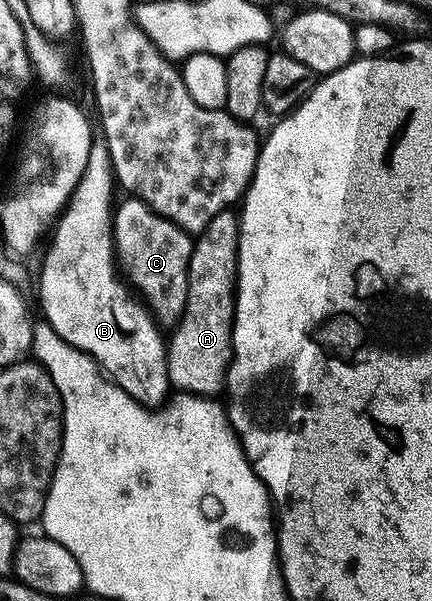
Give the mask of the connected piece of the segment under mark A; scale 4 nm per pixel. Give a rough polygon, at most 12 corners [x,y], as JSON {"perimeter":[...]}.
{"perimeter":[[239,216],[195,238],[166,341],[179,392],[221,392],[232,361]]}

